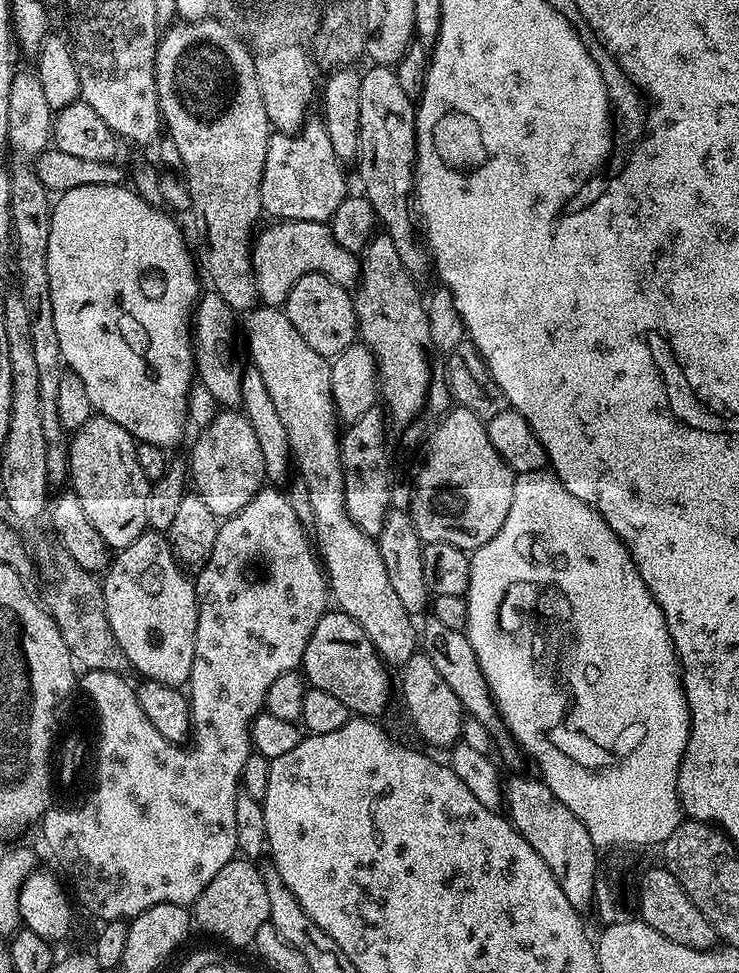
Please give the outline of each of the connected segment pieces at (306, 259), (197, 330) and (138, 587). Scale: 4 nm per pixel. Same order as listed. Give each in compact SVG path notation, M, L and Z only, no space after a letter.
M282 220L272 222L269 228L261 227L255 233L252 241L252 269L254 270L254 282L258 286L260 295L259 303L266 308L280 308L286 302L294 282L306 274L322 274L338 286L349 290L355 289L360 282L360 260L357 253L346 250L338 246L334 238L331 227L327 223L319 224L318 222L302 222L301 220Z
M208 290L197 299L194 309L194 376L210 394L214 394L217 405L232 410L242 398L242 374L245 365L236 357L236 320L233 312L217 292Z
M151 530L143 532L130 546L119 549L102 576L106 618L116 644L124 651L125 661L131 667L133 664L144 680L168 684L171 688L187 685L194 662L194 638L198 630L196 585L187 578L172 553L167 535Z

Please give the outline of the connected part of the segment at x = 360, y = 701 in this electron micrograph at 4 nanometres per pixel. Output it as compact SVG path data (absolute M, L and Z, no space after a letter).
M339 610L325 611L324 617L314 626L314 634L306 642L302 661L302 672L307 683L314 688L334 694L338 702L348 707L349 713L380 718L388 708L388 699L394 692L394 680L388 677L386 667L376 647L366 638L362 626L354 622L345 612Z

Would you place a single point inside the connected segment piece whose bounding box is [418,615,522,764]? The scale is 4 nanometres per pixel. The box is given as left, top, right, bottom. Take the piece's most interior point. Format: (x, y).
(450, 650)

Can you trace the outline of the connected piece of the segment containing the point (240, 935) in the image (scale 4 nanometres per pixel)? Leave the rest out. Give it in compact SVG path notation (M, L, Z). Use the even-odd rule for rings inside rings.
M234 858L214 878L210 878L210 886L202 890L194 905L194 920L201 924L212 936L233 944L236 948L244 948L255 941L258 926L268 923L270 914L270 898L266 894L261 871L255 868L248 858Z

